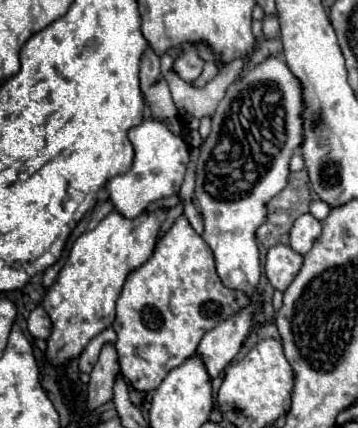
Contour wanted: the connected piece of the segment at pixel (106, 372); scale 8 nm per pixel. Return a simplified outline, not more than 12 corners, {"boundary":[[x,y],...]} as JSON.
{"boundary":[[106,344],[90,372],[86,412],[112,400],[120,366]]}

